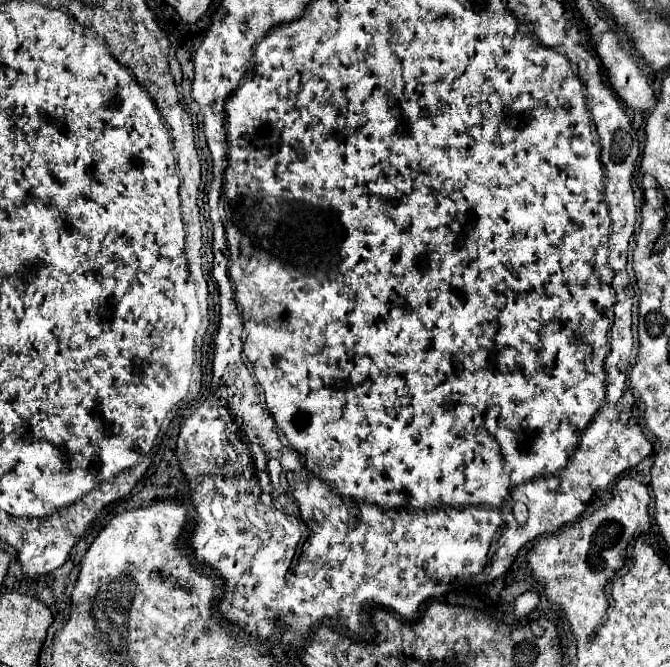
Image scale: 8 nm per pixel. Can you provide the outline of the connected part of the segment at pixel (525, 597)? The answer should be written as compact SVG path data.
M528 590L516 598L516 618L528 616L540 602L540 594L536 590Z

